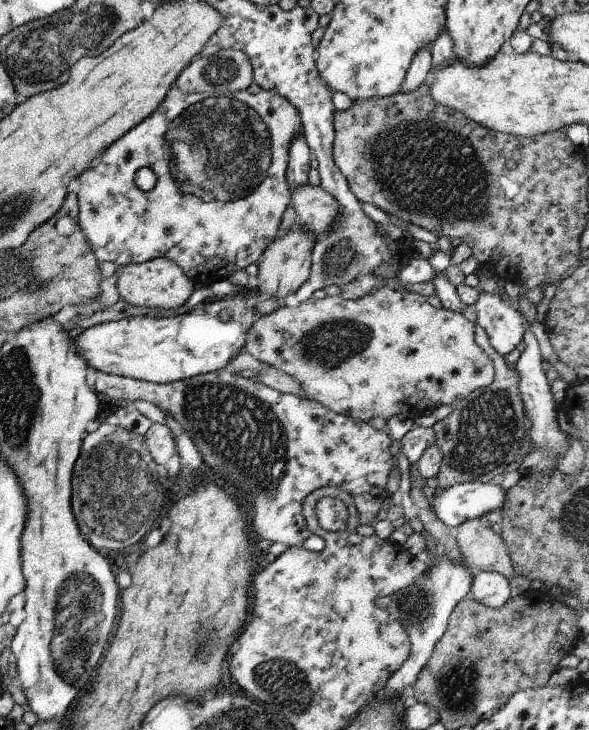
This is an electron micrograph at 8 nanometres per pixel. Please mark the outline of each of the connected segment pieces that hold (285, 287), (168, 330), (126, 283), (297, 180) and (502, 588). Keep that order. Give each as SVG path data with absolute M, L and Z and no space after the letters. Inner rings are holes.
M293 227L282 239L276 239L268 244L259 262L259 272L253 285L260 294L270 295L270 300L284 300L307 282L311 271L312 250L315 246L314 236L302 232L299 227Z
M241 293L220 300L207 299L200 305L196 305L194 310L169 318L137 316L101 323L86 330L76 330L73 339L80 356L83 356L88 366L94 368L96 372L166 384L226 368L232 358L244 352L246 334L252 328L254 320L258 318L259 316L254 312L254 306L248 304L248 296Z
M158 257L142 264L128 264L118 274L116 286L120 298L124 298L132 306L146 306L146 308L179 308L186 304L186 300L194 292L195 281L168 257Z
M304 133L296 136L290 144L289 161L286 171L286 178L290 185L290 190L300 188L308 184L308 172L310 171L310 161L313 155L306 144Z
M479 572L472 581L469 596L486 607L502 608L510 596L510 581L498 572Z

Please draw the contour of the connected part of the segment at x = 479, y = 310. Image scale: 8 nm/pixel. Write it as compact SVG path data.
M480 292L478 300L474 304L476 306L476 324L484 328L494 350L503 357L510 354L524 340L523 334L526 334L526 330L531 327L531 322L522 318L519 310L510 307L500 295Z

